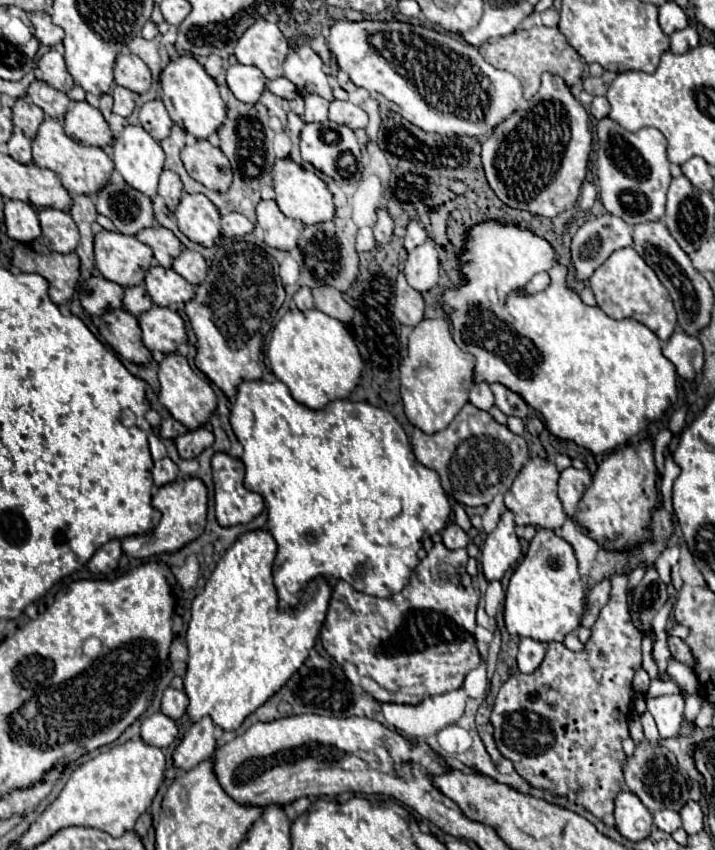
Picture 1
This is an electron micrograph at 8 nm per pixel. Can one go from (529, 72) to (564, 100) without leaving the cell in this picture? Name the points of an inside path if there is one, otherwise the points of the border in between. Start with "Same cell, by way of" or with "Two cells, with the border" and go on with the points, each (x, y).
Two cells, with the border (525, 101), (532, 99), (538, 93), (541, 85), (541, 76), (547, 72), (561, 77), (564, 83), (567, 83), (567, 86), (573, 89)

